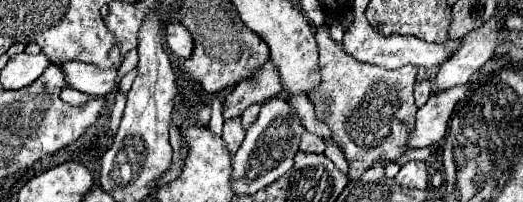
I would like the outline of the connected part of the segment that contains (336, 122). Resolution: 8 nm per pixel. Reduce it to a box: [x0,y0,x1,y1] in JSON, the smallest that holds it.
[309,25,417,179]

